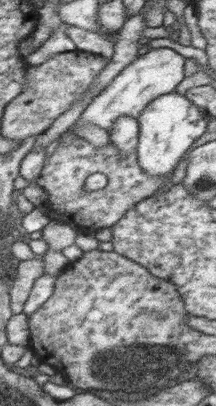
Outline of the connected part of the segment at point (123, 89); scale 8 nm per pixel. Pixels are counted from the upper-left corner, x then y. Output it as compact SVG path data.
M168 47L151 49L147 54L137 56L135 62L125 67L111 84L85 107L79 119L109 130L122 116L138 118L158 96L175 91L175 87L185 78L185 60L185 57Z

